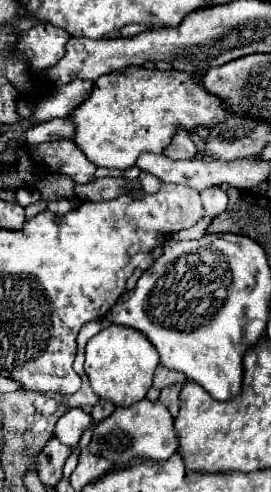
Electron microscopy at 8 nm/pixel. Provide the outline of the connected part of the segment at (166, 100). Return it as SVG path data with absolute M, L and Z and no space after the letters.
M129 66L121 72L111 72L95 82L91 96L79 104L69 116L75 126L73 142L95 166L127 170L145 154L161 154L175 134L175 126L193 130L203 124L213 128L227 118L223 102L207 96L201 86L195 86L185 72L149 70Z

